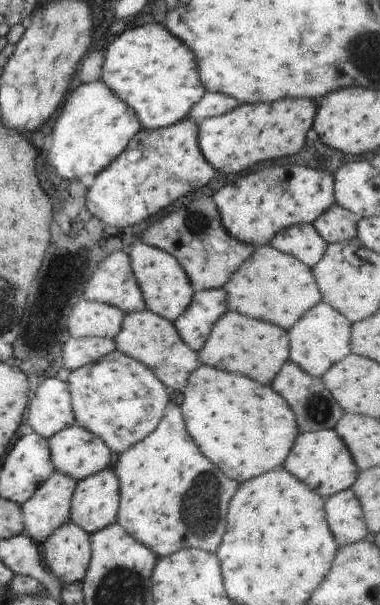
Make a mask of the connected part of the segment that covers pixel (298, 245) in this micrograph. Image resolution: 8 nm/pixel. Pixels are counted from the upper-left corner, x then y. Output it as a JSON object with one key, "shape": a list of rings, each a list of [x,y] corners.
{"shape":[[[293,224],[271,238],[270,245],[313,268],[325,254],[328,243],[312,224]]]}

